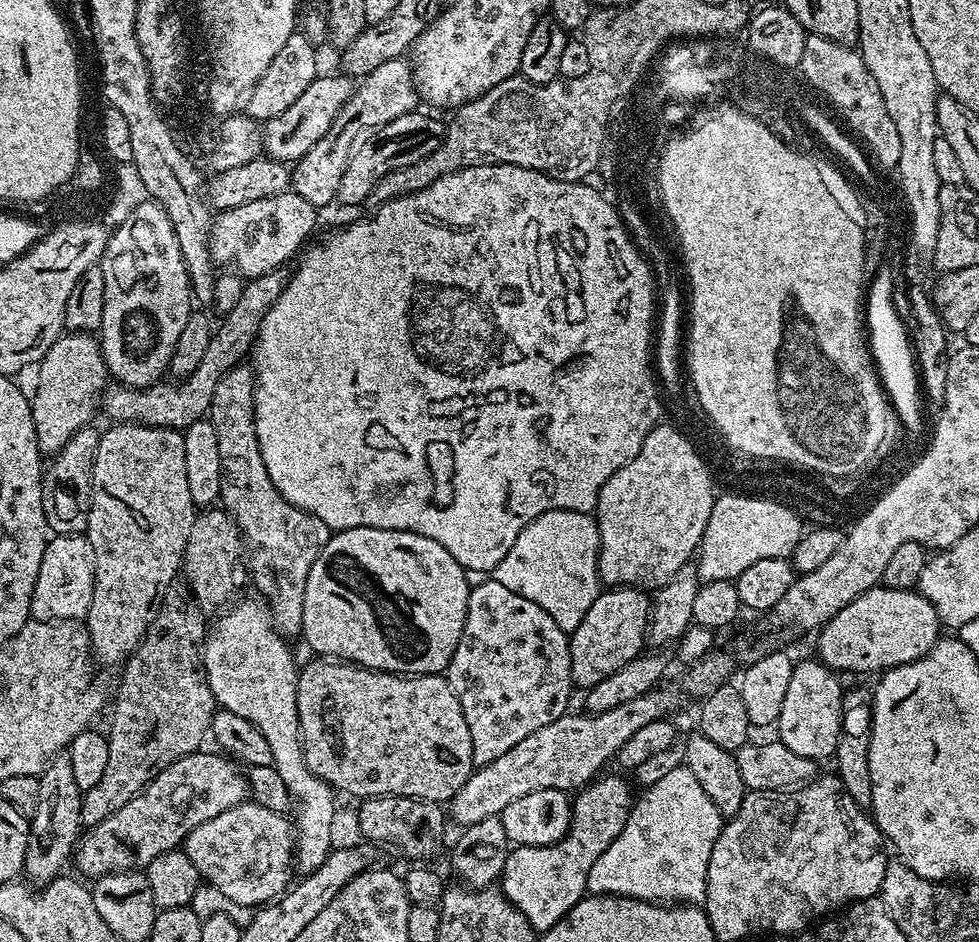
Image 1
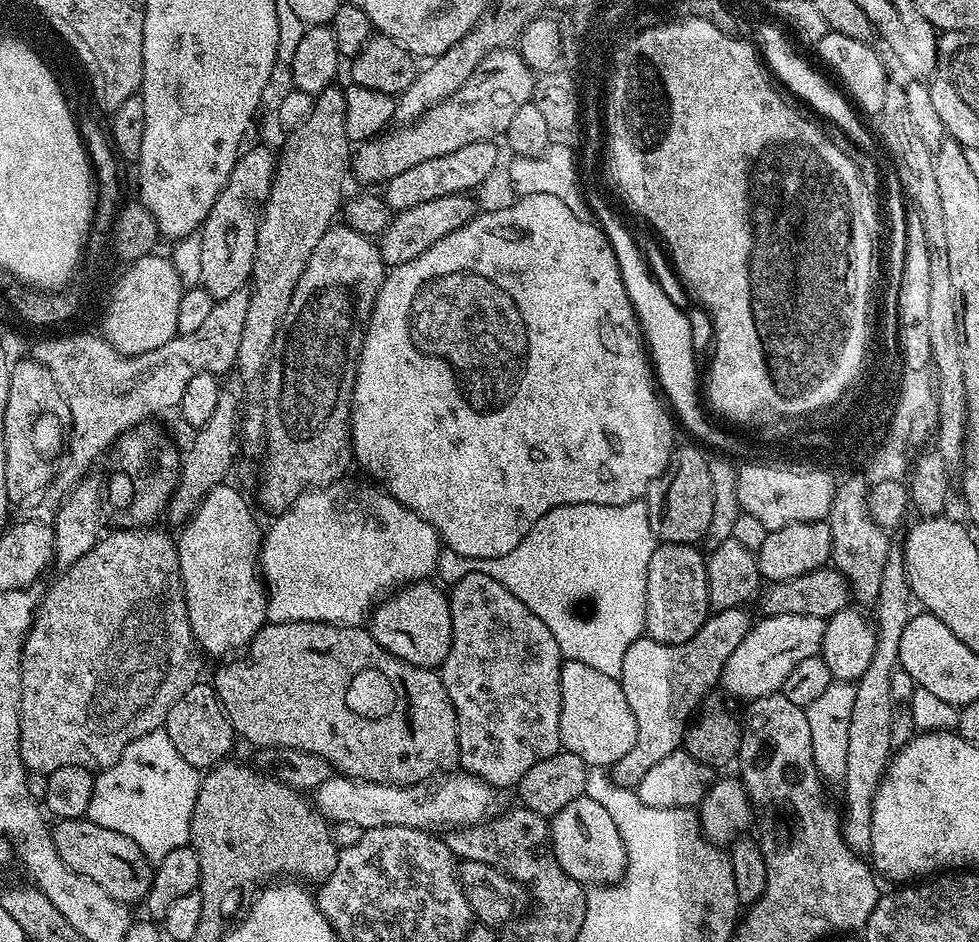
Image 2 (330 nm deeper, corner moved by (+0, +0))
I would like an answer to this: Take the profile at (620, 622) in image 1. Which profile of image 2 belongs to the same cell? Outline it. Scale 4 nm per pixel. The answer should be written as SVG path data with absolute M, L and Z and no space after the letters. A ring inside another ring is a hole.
M657 543L646 574L646 622L644 631L663 644L690 642L708 620L708 562L696 544Z

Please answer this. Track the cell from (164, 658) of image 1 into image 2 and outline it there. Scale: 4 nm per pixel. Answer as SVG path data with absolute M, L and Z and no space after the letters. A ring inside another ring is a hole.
M228 390L221 391L218 398L218 406L214 414L201 428L195 429L192 441L188 449L183 449L180 458L180 479L176 481L176 490L172 493L172 499L168 501L166 520L175 526L187 524L188 519L196 513L198 506L206 498L214 486L225 483L229 479L228 471L232 468L232 459L238 452L238 412L236 416L236 396Z

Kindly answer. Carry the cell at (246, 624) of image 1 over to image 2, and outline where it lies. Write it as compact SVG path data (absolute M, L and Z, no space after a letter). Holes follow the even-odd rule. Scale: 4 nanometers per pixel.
M228 482L219 484L206 494L202 506L198 506L187 524L179 529L180 536L176 540L180 577L186 594L186 610L190 614L190 630L200 645L201 653L224 656L220 658L228 658L247 649L268 620L268 594L258 567L262 528L256 525L243 494L230 485Z

